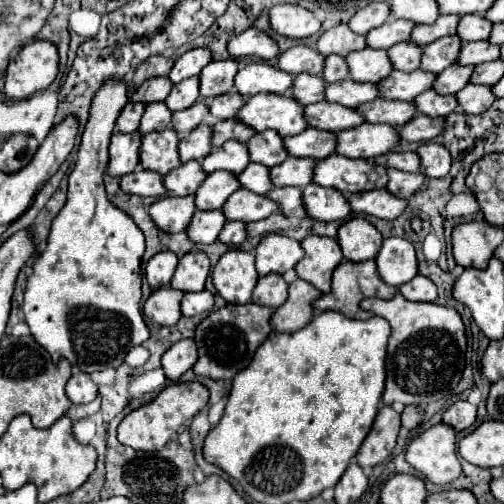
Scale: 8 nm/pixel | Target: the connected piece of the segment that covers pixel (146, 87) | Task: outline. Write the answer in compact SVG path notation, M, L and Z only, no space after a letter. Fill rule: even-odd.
M160 76L160 78L152 78L152 80L146 80L138 90L136 90L136 94L132 96L132 102L146 102L146 104L150 104L150 102L158 102L158 100L164 100L168 94L170 94L170 90L172 90L172 82L170 82L170 78L166 76Z

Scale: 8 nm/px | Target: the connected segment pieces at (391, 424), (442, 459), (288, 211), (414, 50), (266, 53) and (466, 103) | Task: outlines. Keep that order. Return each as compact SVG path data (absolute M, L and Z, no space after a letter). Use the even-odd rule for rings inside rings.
M382 406L378 410L378 416L376 416L368 436L364 438L364 442L360 446L360 456L356 454L358 464L362 468L368 468L368 466L376 466L384 458L388 458L396 446L398 430L400 430L400 414L394 412L392 406Z
M440 422L410 442L406 450L406 462L434 484L450 484L462 474L462 466L454 448L454 428Z
M274 188L268 192L268 196L280 204L280 212L284 212L288 218L308 218L300 188Z
M404 42L404 44L394 44L388 50L388 56L394 64L396 70L402 72L414 72L420 68L420 56L422 56L422 46L416 46L412 42Z
M248 28L242 34L234 36L228 42L228 52L234 58L242 58L242 56L256 56L262 60L270 60L276 58L280 54L276 40L272 40L266 32L258 30L258 28Z
M468 84L464 86L456 98L458 98L458 104L464 112L468 114L482 114L486 112L492 102L496 100L496 96L492 96L492 88L490 86L484 86L484 84Z

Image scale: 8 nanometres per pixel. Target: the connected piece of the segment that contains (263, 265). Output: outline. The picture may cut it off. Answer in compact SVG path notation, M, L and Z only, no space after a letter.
M268 234L256 248L256 270L260 276L276 272L284 274L302 260L304 250L300 242L284 234Z

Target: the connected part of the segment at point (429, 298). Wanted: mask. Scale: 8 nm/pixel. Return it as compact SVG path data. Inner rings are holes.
M414 276L410 282L398 288L406 300L412 302L434 302L436 300L436 286L430 278Z

